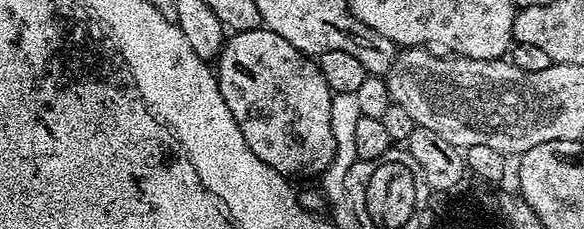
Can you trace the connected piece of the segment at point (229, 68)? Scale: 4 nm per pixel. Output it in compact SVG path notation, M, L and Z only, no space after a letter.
M265 26L233 33L218 54L216 83L228 110L232 110L232 118L236 118L240 126L240 134L244 134L244 142L248 142L248 150L252 150L260 162L287 178L294 178L297 172L317 177L332 162L334 142L329 114L332 93L328 82L324 82L317 63L305 52L296 50L296 46L284 42L280 34Z

